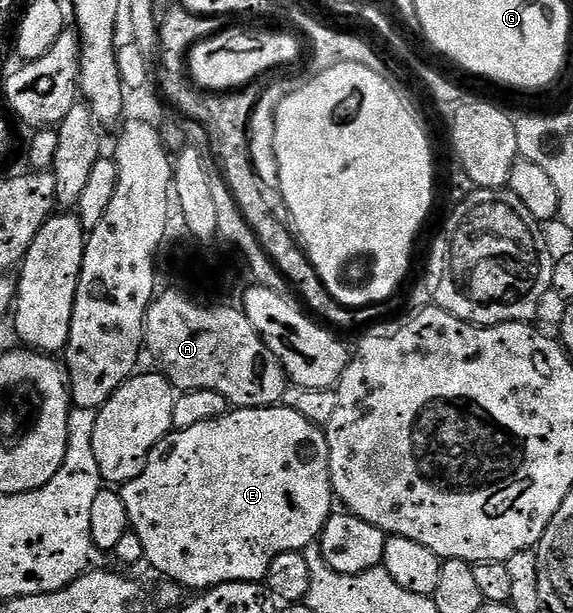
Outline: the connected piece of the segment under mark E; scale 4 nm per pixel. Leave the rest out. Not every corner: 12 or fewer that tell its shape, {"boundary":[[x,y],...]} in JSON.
{"boundary":[[234,408],[121,485],[183,589],[265,581],[332,515],[325,431]]}

